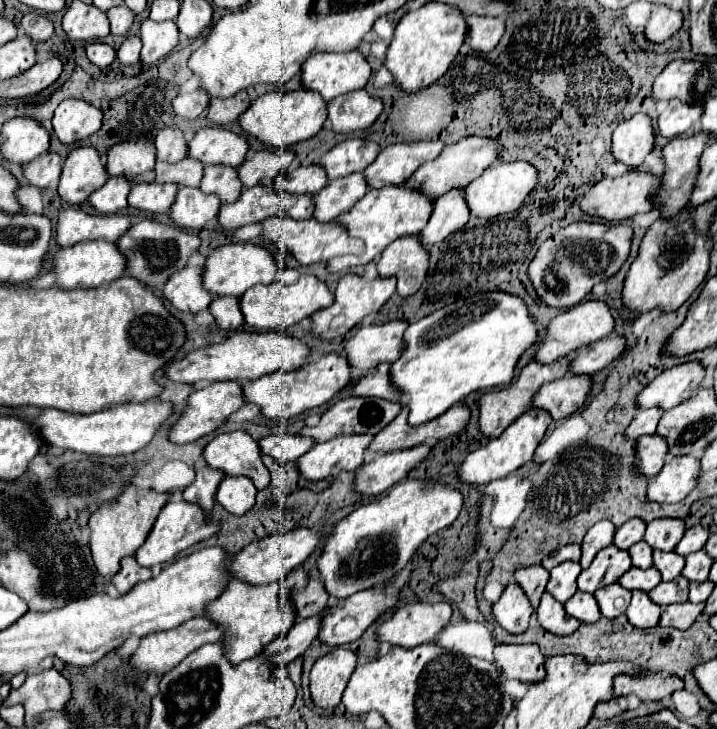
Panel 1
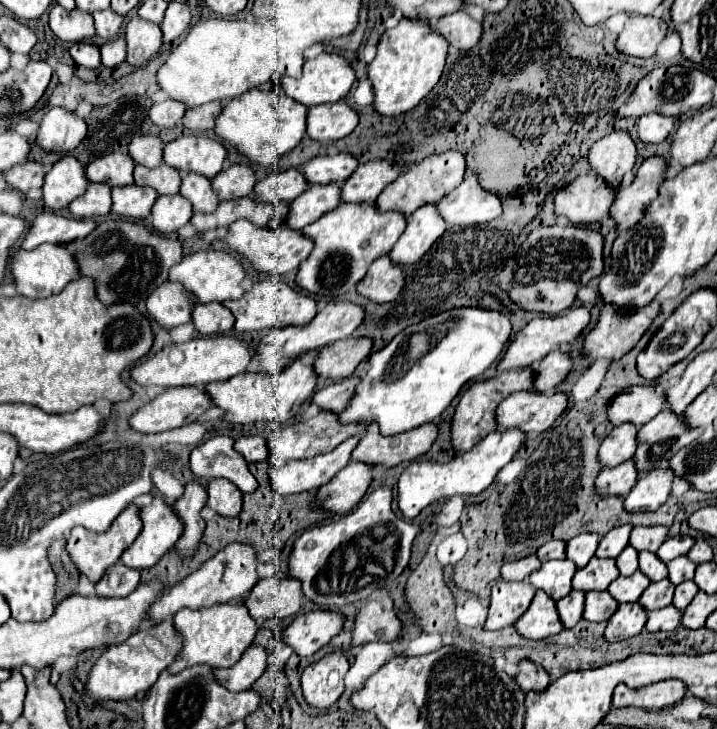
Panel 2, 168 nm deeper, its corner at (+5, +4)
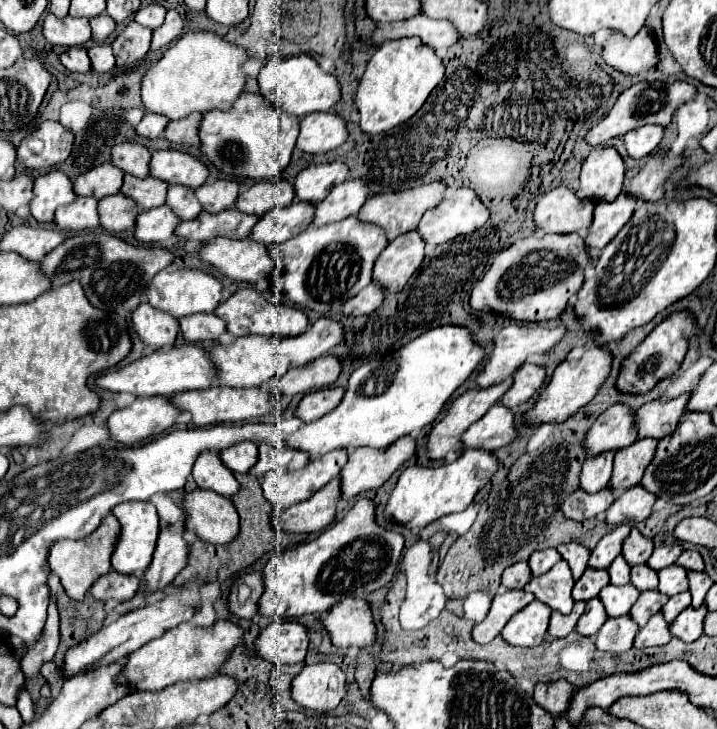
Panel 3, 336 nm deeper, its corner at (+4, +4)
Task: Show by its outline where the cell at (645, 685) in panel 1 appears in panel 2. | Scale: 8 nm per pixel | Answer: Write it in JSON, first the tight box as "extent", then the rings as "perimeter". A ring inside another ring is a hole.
{"extent":[612,681,686,711],"perimeter":[[[658,681],[658,685],[646,685],[640,689],[630,689],[626,685],[618,685],[614,689],[612,705],[614,707],[642,707],[646,711],[674,705],[686,695],[686,685],[682,681]]]}

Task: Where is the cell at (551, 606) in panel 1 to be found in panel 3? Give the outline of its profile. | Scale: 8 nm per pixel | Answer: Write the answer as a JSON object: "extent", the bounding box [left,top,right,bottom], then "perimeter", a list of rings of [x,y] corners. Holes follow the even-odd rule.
{"extent":[501,601,549,647],"perimeter":[[[531,601],[505,625],[501,633],[503,641],[513,647],[537,647],[547,633],[549,615],[547,605]]]}

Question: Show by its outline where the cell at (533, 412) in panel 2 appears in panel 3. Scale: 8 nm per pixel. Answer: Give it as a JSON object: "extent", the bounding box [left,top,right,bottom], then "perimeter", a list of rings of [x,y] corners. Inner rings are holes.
{"extent":[461,405,513,451],"perimeter":[[[495,405],[485,413],[485,417],[481,417],[461,435],[461,445],[463,449],[495,451],[503,445],[509,445],[513,439],[513,411]]]}

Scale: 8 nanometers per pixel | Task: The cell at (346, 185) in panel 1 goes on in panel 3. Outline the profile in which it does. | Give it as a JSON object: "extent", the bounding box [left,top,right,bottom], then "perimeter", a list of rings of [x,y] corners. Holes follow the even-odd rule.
{"extent":[249,201,313,245],"perimeter":[[[293,201],[289,207],[273,208],[259,217],[249,237],[261,245],[283,243],[305,231],[313,221],[313,213],[311,205],[299,205],[299,201]]]}

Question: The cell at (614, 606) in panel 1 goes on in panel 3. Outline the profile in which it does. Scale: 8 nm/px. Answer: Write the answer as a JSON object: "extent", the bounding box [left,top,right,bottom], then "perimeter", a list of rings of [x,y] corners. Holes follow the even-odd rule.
{"extent":[577,597,607,637],"perimeter":[[[595,597],[595,599],[591,599],[589,603],[587,603],[587,607],[585,607],[585,613],[583,613],[583,617],[579,619],[579,623],[577,623],[577,633],[579,635],[583,635],[583,637],[593,637],[599,629],[601,629],[601,625],[607,621],[607,613],[603,613],[603,605],[601,605],[601,601]]]}

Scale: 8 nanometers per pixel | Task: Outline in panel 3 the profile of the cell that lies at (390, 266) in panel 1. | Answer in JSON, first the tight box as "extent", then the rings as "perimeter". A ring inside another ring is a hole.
{"extent":[341,283,383,317],"perimeter":[[[369,283],[359,295],[355,295],[351,301],[347,301],[341,309],[343,315],[351,315],[351,317],[359,317],[359,315],[369,315],[373,313],[381,303],[383,303],[383,289],[379,289],[379,285]]]}

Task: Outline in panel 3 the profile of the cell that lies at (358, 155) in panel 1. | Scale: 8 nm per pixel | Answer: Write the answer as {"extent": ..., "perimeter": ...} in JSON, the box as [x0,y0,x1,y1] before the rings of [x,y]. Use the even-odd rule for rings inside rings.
{"extent":[293,161,347,205],"perimeter":[[[335,161],[335,163],[311,165],[295,177],[295,183],[293,183],[295,199],[317,205],[327,197],[327,193],[335,185],[343,183],[345,179],[347,179],[347,165],[343,163]]]}

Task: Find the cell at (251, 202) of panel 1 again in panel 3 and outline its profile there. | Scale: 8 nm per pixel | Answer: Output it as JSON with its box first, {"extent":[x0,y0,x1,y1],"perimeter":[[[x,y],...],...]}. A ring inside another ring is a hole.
{"extent":[175,209,259,243],"perimeter":[[[225,209],[223,213],[217,213],[217,215],[201,213],[197,219],[181,221],[175,227],[175,235],[181,239],[193,239],[199,243],[207,243],[215,237],[245,239],[249,237],[257,221],[259,217],[247,217],[247,213],[239,213],[237,209]]]}

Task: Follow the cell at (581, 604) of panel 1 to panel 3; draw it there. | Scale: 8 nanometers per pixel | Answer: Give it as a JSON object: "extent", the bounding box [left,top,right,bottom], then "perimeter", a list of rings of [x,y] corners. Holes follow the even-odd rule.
{"extent":[547,601,585,639],"perimeter":[[[577,601],[575,607],[573,607],[573,611],[567,617],[563,617],[561,613],[551,613],[551,621],[549,621],[547,633],[551,637],[555,637],[555,639],[567,637],[575,629],[575,625],[577,625],[579,617],[583,615],[583,611],[585,611],[585,603],[583,601]]]}

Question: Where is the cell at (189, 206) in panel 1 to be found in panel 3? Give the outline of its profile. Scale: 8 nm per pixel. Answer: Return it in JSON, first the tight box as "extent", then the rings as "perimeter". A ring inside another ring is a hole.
{"extent":[133,205,179,243],"perimeter":[[[167,205],[141,211],[137,215],[133,237],[139,243],[161,243],[173,235],[177,223],[179,219],[175,217],[175,213],[171,213],[171,209],[167,209]]]}

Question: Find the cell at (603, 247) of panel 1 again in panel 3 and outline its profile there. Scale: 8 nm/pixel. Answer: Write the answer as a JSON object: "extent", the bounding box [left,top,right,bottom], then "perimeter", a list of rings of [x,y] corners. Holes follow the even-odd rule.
{"extent":[469,233,589,323],"perimeter":[[[577,233],[571,235],[547,235],[527,237],[515,241],[509,249],[495,255],[489,271],[473,287],[469,305],[473,311],[499,313],[517,321],[537,323],[557,319],[569,297],[583,285],[583,269],[589,263],[583,239]]]}

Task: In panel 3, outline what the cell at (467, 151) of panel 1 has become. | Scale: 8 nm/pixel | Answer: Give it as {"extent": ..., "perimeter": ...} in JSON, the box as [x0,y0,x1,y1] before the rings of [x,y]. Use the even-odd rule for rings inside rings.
{"extent":[357,181,445,241],"perimeter":[[[437,181],[437,183],[431,183],[431,185],[421,185],[419,189],[409,189],[409,191],[403,191],[403,193],[375,195],[375,197],[371,197],[371,199],[361,207],[357,219],[363,221],[363,223],[373,223],[373,225],[383,227],[385,233],[387,233],[387,239],[393,241],[395,237],[413,231],[413,229],[419,225],[423,213],[425,213],[427,209],[433,209],[435,205],[439,205],[441,199],[443,199],[443,195],[445,195],[445,185],[443,185],[443,181]]]}

